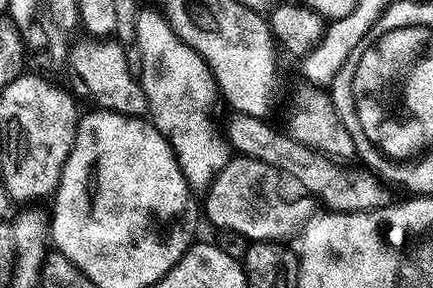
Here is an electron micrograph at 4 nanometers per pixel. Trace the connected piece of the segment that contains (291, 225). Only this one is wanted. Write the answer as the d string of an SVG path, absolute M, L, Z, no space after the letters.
M229 158L228 164L216 175L203 196L202 211L207 222L209 219L214 226L221 227L224 231L233 231L236 235L245 235L252 239L248 241L288 241L291 235L292 238L299 236L304 226L317 214L317 204L308 197L287 203L286 200L272 195L268 188L270 167L262 160L237 158Z

